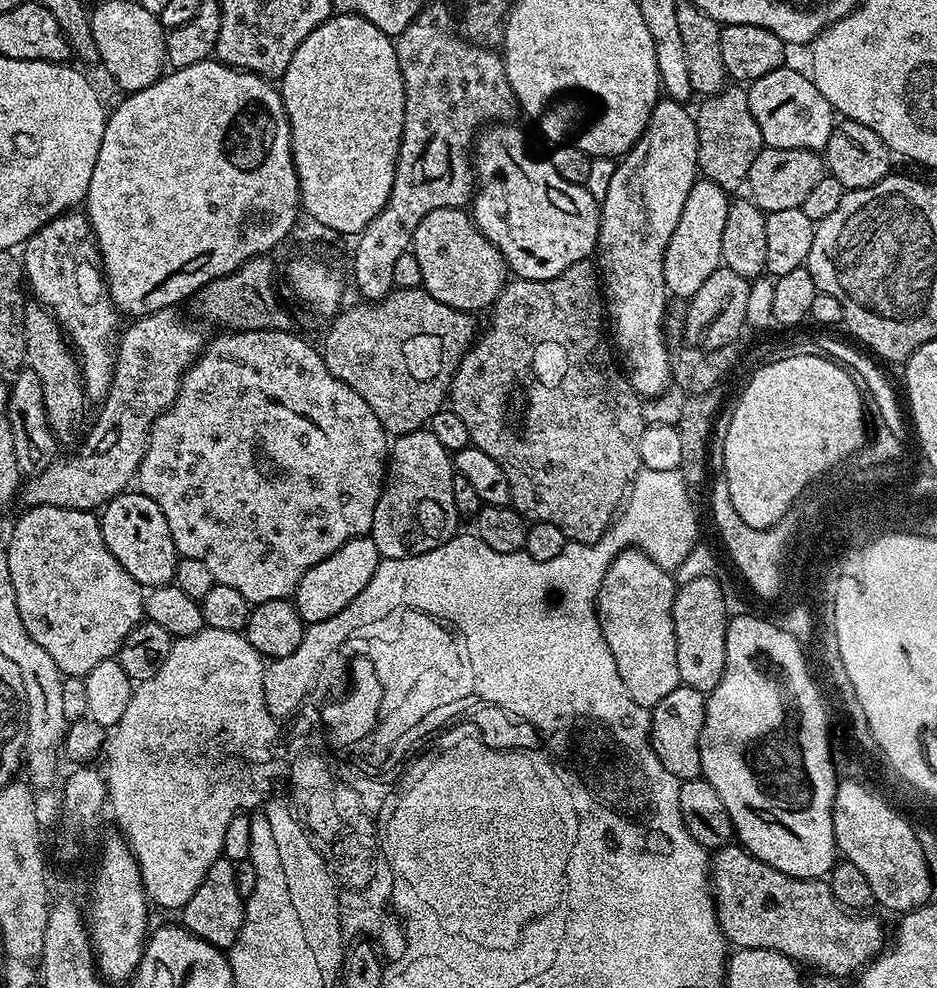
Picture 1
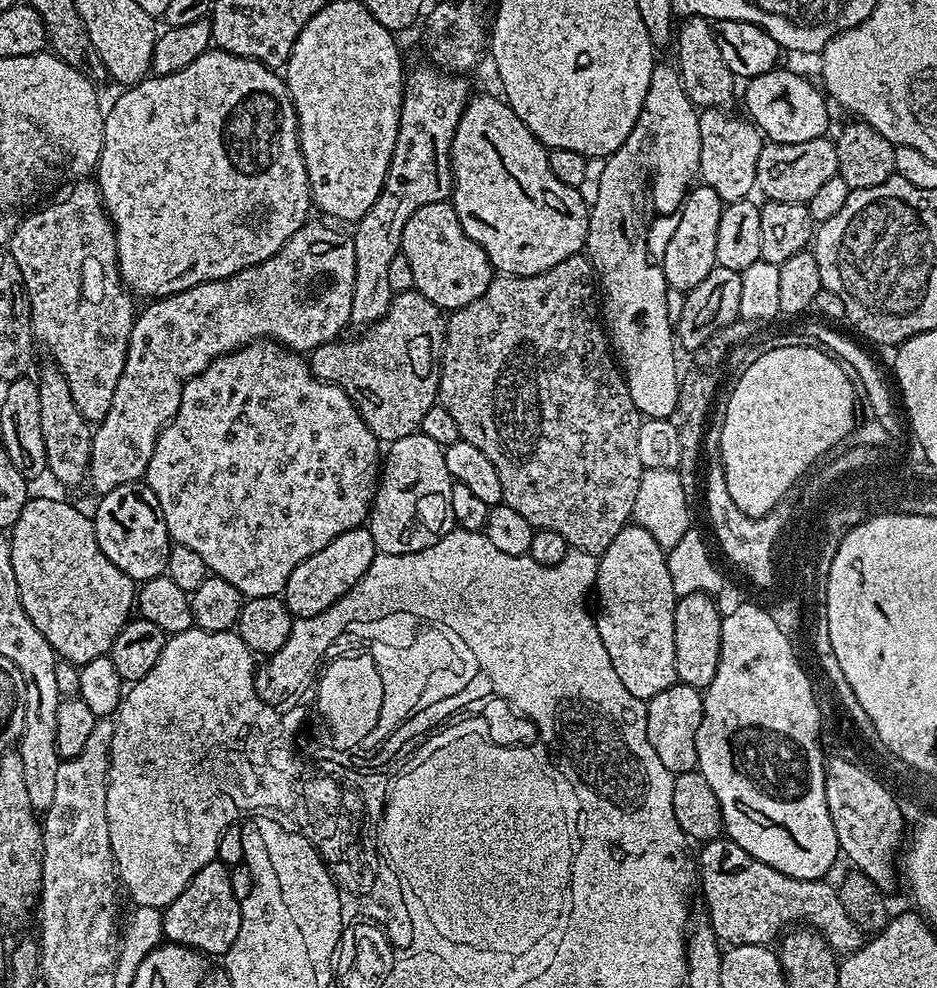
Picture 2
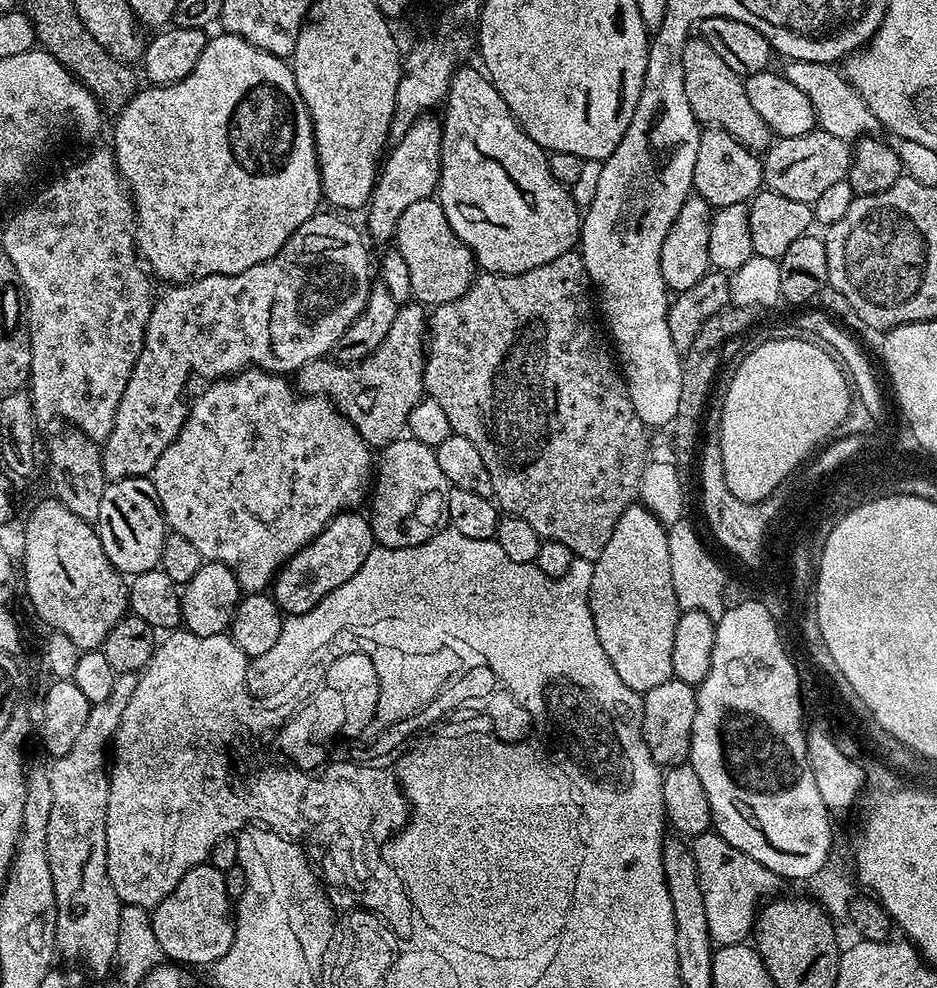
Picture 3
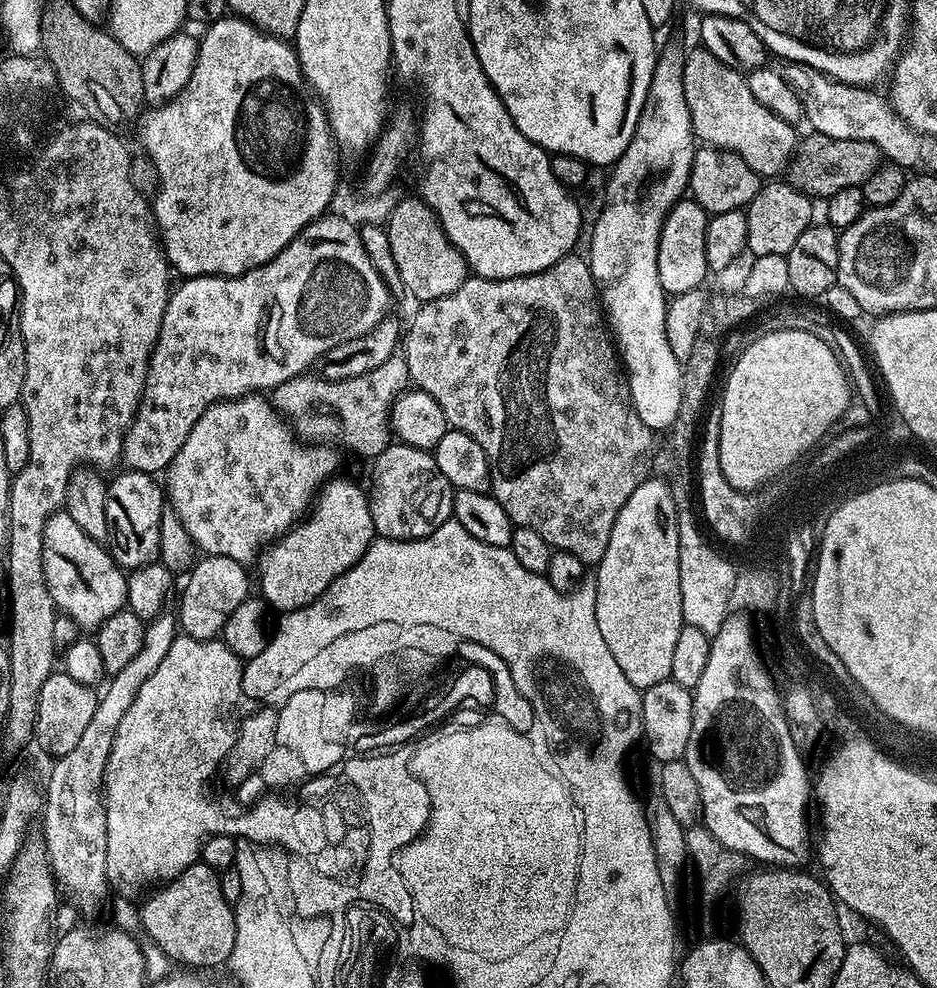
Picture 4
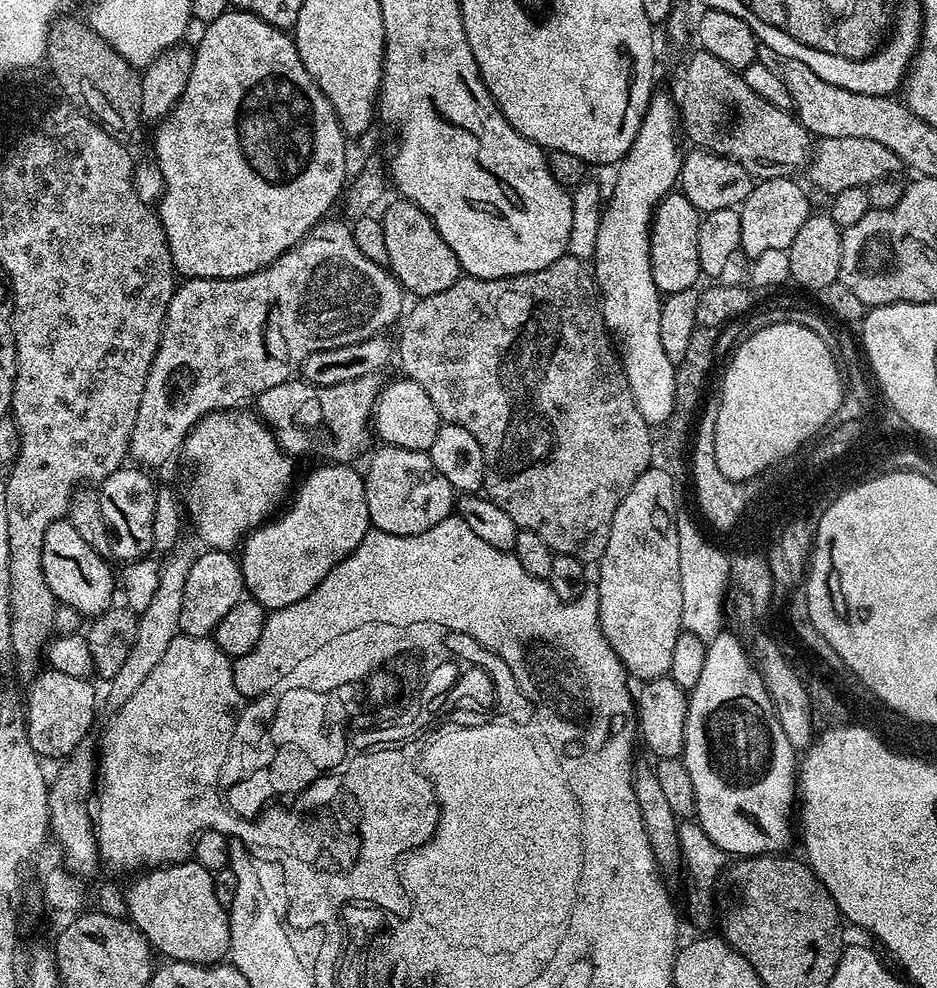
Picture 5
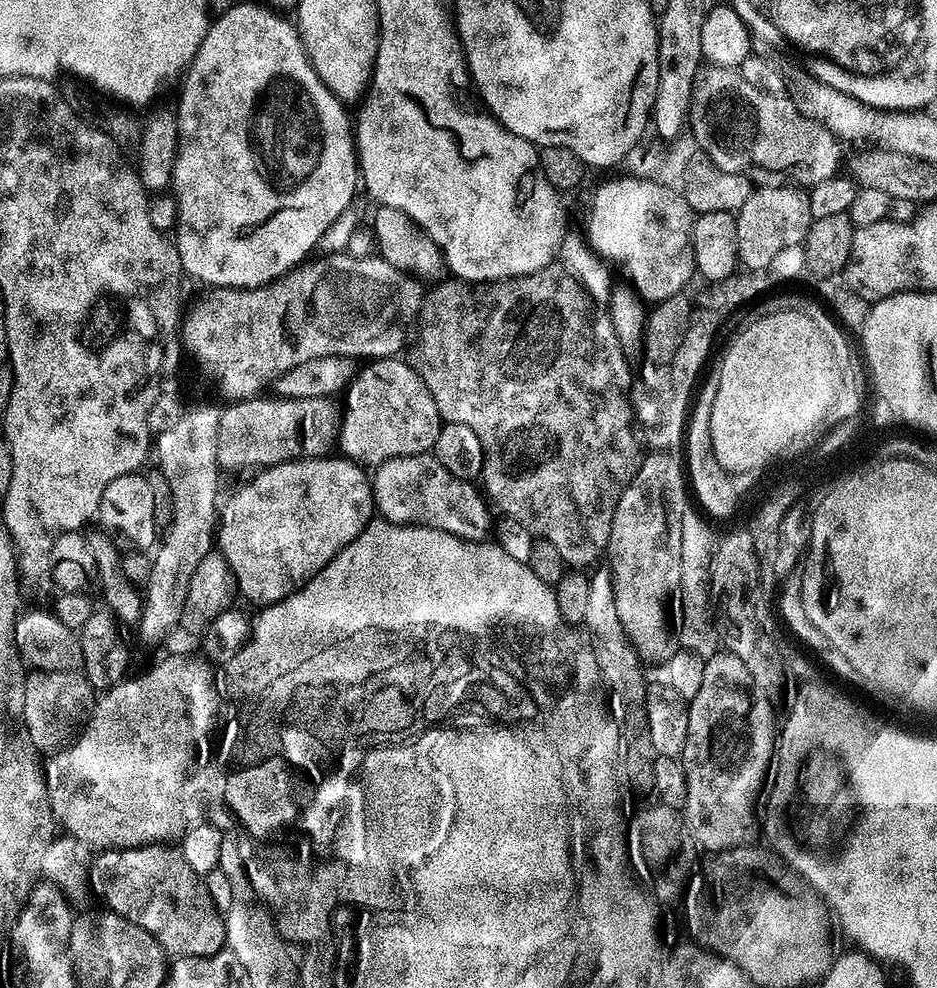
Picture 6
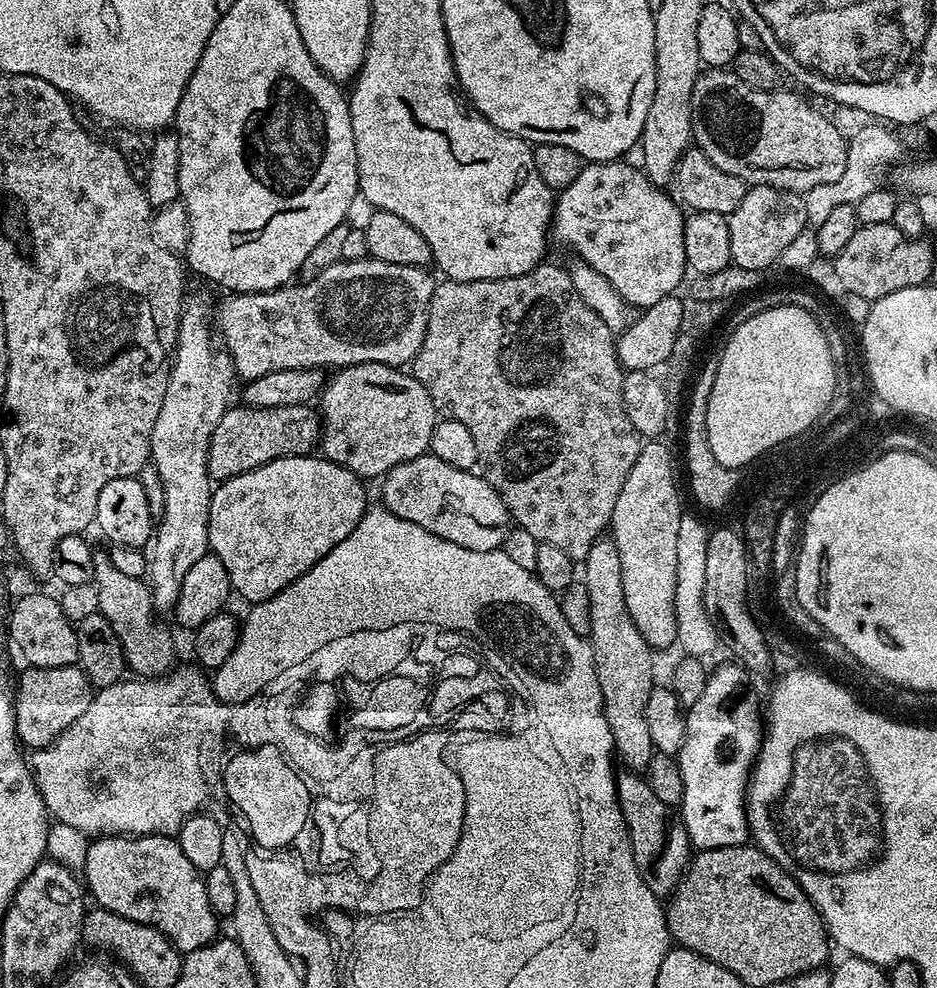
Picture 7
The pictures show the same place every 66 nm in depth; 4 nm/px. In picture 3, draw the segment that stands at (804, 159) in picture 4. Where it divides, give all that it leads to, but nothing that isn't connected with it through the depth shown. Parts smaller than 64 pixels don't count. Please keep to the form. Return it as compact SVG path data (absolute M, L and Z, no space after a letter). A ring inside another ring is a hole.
M813 130L801 136L781 136L763 153L763 187L769 192L794 198L794 202L815 204L816 199L834 182L848 178L851 168L853 145L842 137L821 130Z

